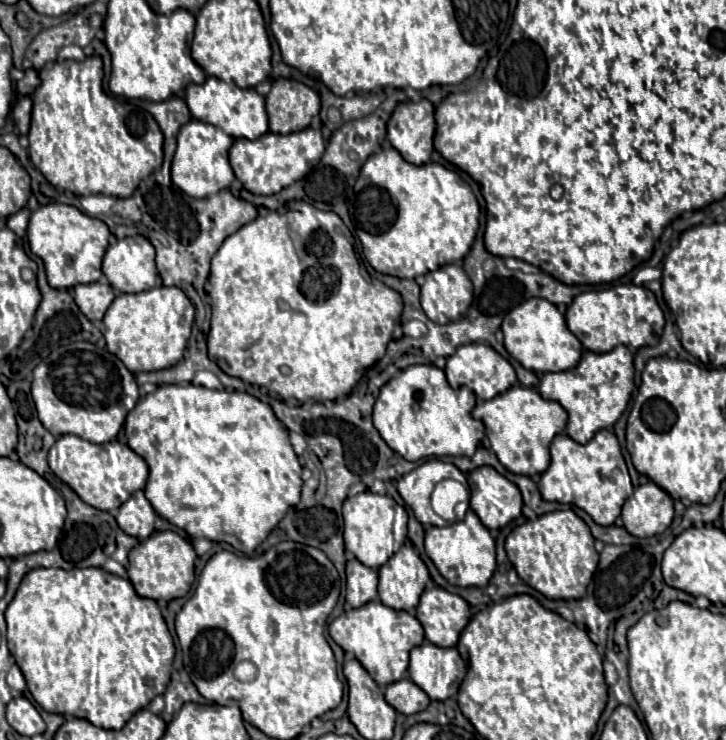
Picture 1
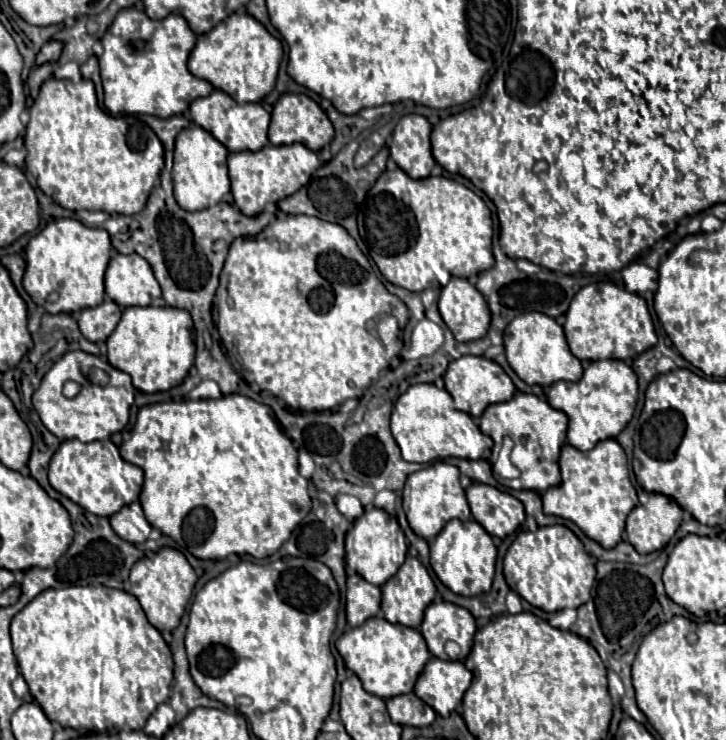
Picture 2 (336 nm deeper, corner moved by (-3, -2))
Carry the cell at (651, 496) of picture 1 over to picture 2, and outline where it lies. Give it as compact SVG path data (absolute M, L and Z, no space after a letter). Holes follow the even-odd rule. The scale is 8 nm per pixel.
M647 493L648 499L643 502L645 504L640 502L639 506L635 506L631 510L631 514L627 516L627 540L639 554L649 554L649 552L661 550L671 540L675 530L679 528L681 516L683 516L683 510L679 508L679 504L673 498L667 498L663 494Z

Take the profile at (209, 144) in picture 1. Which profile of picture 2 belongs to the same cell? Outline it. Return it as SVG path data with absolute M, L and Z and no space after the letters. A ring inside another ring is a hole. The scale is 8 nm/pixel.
M201 126L185 128L177 134L175 140L175 164L173 164L173 188L175 200L183 210L205 210L223 200L229 192L229 174L227 174L227 154L229 150L207 134Z

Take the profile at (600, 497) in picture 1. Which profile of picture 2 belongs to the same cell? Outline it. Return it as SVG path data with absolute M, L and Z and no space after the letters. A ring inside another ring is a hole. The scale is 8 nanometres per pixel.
M609 438L607 442L599 442L599 446L587 452L565 444L561 448L559 468L561 482L541 494L543 512L575 522L589 538L599 542L603 548L613 548L623 536L627 514L637 506L637 492L629 480L627 456L623 448L613 438Z

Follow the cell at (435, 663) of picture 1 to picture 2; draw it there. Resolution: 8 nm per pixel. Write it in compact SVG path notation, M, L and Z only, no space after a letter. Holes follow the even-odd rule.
M431 658L415 682L415 694L437 714L449 716L471 686L471 672L461 662Z

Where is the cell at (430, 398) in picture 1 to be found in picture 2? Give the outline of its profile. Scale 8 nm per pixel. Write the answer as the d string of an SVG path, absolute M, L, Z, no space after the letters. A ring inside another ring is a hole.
M413 384L393 406L391 434L407 462L431 462L437 458L471 458L477 460L493 446L467 412L455 408L451 394L435 384Z

